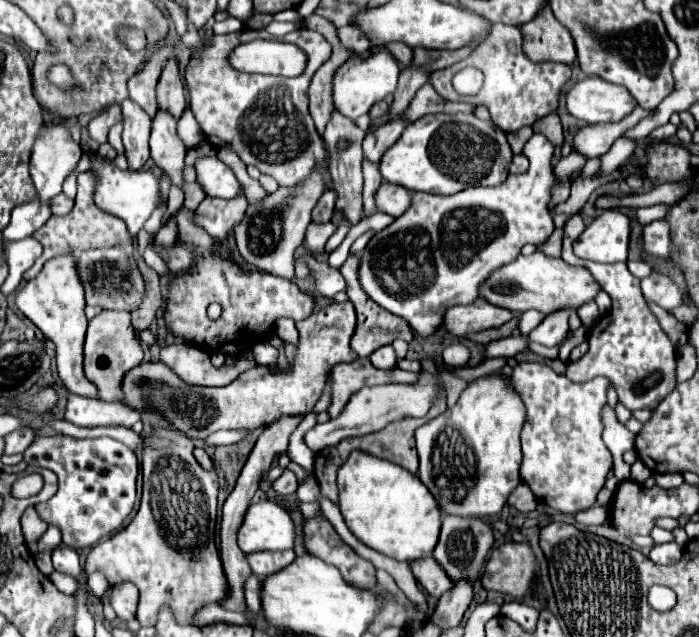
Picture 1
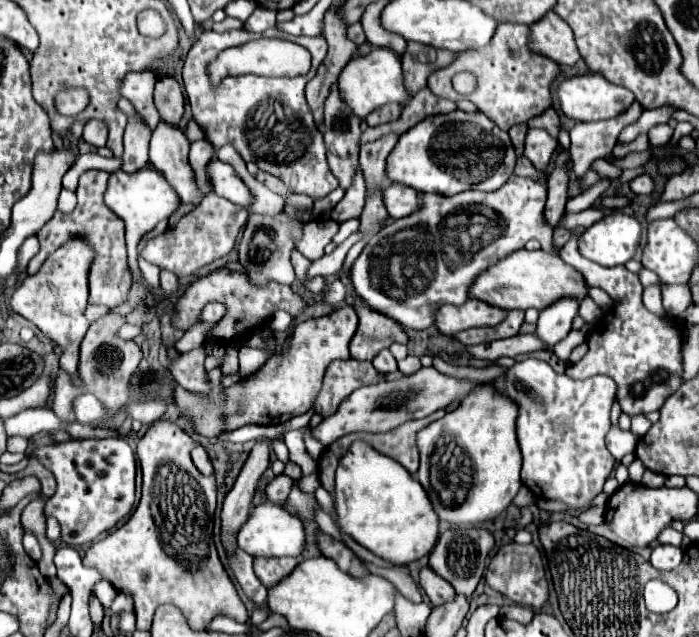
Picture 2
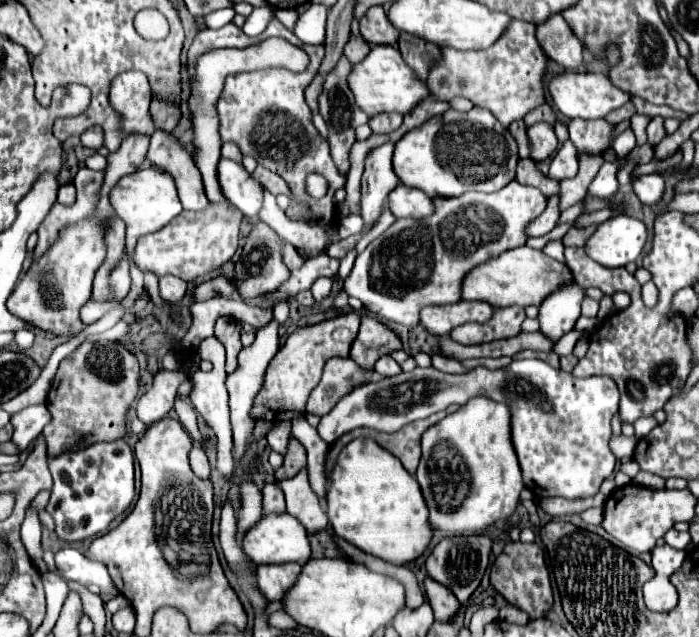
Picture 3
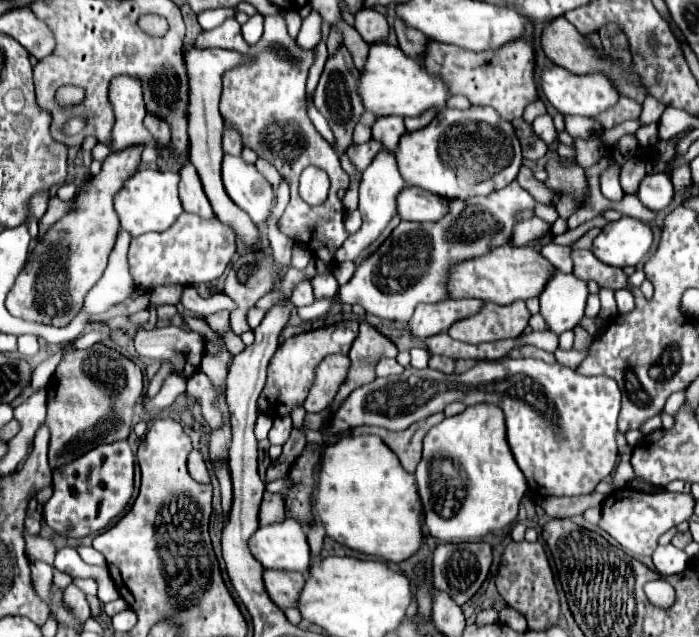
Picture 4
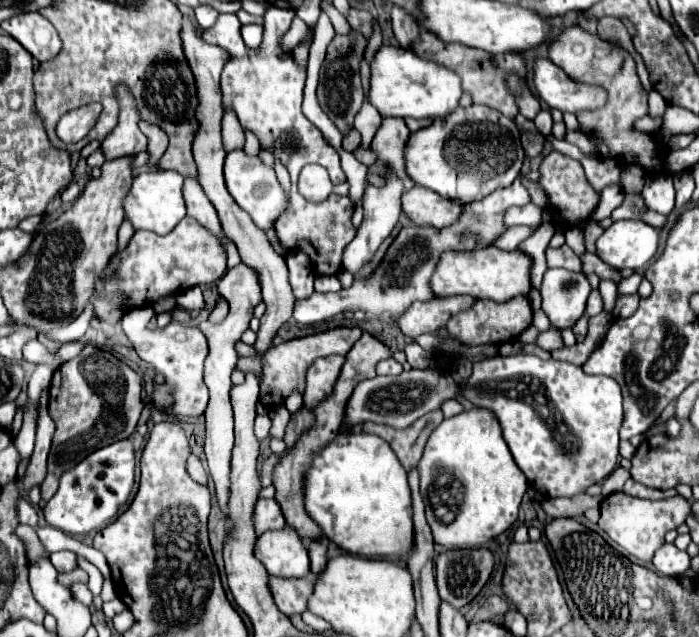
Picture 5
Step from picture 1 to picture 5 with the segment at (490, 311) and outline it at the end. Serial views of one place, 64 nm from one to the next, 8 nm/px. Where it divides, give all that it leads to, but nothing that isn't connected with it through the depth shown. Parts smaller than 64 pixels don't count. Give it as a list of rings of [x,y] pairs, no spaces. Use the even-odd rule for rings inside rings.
[[[448,296],[448,298],[432,298],[432,300],[416,300],[398,320],[400,330],[416,338],[426,332],[434,332],[448,322],[448,318],[460,310],[470,308],[474,302],[472,296]]]

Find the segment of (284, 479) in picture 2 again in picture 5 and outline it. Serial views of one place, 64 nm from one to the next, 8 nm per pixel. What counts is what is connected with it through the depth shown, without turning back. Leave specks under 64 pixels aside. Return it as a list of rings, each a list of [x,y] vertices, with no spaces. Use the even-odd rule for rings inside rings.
[[[260,498],[254,506],[254,514],[252,514],[252,522],[254,522],[254,530],[256,530],[256,536],[260,536],[262,532],[268,532],[268,530],[278,530],[278,528],[284,528],[284,516],[282,516],[282,510],[278,508],[278,502],[274,498],[270,500],[264,500]]]

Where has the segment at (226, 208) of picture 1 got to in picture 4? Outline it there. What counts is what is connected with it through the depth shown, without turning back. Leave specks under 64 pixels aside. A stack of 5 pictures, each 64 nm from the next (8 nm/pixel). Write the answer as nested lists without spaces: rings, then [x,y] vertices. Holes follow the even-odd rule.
[[[184,212],[174,228],[166,232],[148,232],[132,240],[128,250],[128,266],[134,278],[134,286],[140,292],[152,292],[158,286],[190,286],[208,284],[220,278],[236,252],[236,236],[232,228],[224,226],[220,220],[202,220],[200,216]]]

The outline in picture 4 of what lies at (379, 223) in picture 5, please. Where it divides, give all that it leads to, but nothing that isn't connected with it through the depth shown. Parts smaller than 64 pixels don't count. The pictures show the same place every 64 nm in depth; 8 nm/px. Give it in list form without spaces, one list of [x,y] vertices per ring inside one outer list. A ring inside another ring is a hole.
[[[378,152],[376,158],[372,160],[372,164],[364,170],[362,174],[362,182],[360,182],[360,214],[362,214],[362,228],[352,234],[344,244],[342,248],[338,248],[338,256],[336,260],[338,262],[362,262],[364,256],[366,256],[366,250],[370,248],[370,244],[374,244],[382,230],[388,226],[388,222],[398,214],[396,212],[396,196],[398,192],[404,188],[404,180],[398,172],[398,166],[396,166],[396,158],[394,154],[388,154],[388,152]]]

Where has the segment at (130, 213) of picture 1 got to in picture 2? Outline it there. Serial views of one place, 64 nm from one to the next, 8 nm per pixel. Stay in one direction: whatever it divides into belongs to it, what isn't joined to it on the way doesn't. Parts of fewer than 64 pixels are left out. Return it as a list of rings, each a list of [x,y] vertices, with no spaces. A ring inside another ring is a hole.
[[[142,168],[134,174],[126,174],[126,172],[120,172],[120,170],[112,172],[110,180],[108,180],[108,188],[104,192],[104,204],[112,212],[116,212],[126,224],[126,248],[128,248],[128,268],[132,272],[132,288],[130,288],[130,296],[122,304],[122,314],[128,316],[136,306],[140,306],[146,300],[146,290],[140,282],[142,274],[138,270],[138,252],[136,252],[138,242],[144,234],[152,232],[158,222],[168,220],[180,208],[180,198],[158,170]]]

